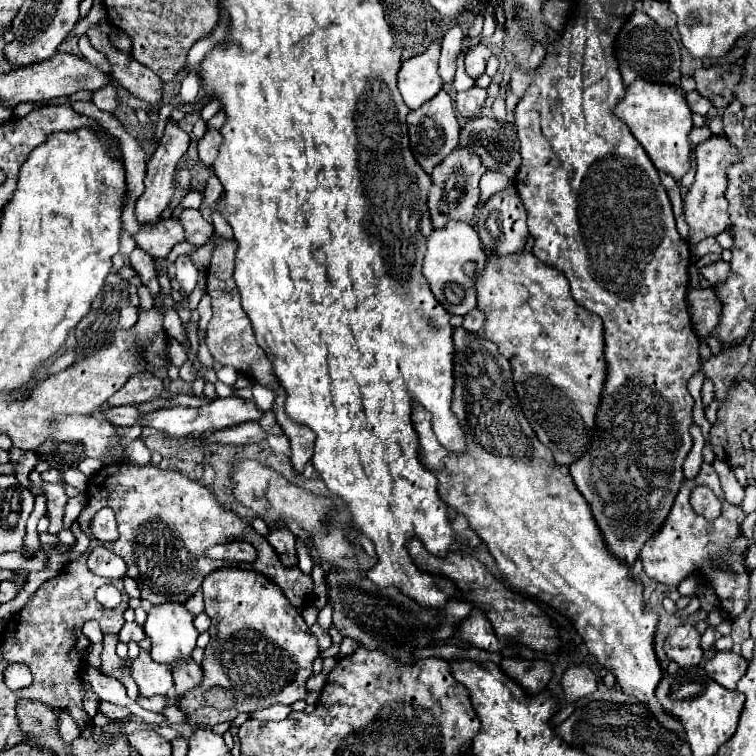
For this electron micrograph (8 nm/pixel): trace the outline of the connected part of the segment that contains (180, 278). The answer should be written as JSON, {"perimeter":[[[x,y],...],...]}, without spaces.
{"perimeter":[[[179,256],[175,260],[175,266],[177,266],[177,282],[179,282],[179,294],[181,296],[189,296],[193,292],[193,288],[197,286],[197,280],[199,280],[199,274],[201,270],[195,268],[189,260],[189,256]]]}

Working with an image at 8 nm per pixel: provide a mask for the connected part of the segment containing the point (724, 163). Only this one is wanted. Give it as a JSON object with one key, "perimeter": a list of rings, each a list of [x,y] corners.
{"perimeter":[[[711,136],[709,140],[701,142],[695,154],[697,154],[697,174],[693,186],[685,196],[685,206],[683,206],[683,214],[689,224],[687,240],[691,244],[697,244],[709,236],[717,236],[719,232],[731,230],[731,220],[727,212],[729,204],[725,200],[725,188],[727,188],[725,170],[729,168],[729,164],[733,164],[733,160],[737,160],[737,152],[733,152],[733,146],[725,140],[725,136]]]}

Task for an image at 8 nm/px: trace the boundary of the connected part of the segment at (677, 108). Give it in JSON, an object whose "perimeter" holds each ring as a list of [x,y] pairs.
{"perimeter":[[[635,80],[631,86],[627,86],[625,96],[613,108],[613,114],[639,140],[657,170],[669,172],[675,180],[679,180],[689,170],[689,132],[693,128],[693,122],[691,108],[681,88],[673,88],[671,84]]]}

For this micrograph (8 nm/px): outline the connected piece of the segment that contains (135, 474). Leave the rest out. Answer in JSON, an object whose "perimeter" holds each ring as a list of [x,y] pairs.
{"perimeter":[[[117,462],[117,464],[109,464],[109,466],[103,466],[89,482],[89,488],[87,488],[87,504],[85,508],[81,510],[79,518],[77,518],[77,524],[81,528],[81,532],[85,536],[91,538],[91,544],[89,548],[93,548],[93,536],[89,532],[89,522],[93,518],[93,514],[101,508],[111,508],[115,512],[115,518],[117,518],[117,526],[119,526],[119,540],[117,542],[111,542],[111,544],[105,544],[109,550],[113,550],[115,554],[119,554],[125,564],[127,564],[127,576],[133,578],[141,590],[141,598],[149,600],[151,604],[165,604],[167,600],[173,600],[173,602],[185,602],[187,598],[191,598],[203,578],[207,576],[207,572],[211,570],[217,570],[217,560],[209,560],[203,556],[203,552],[215,544],[223,544],[223,542],[231,542],[231,540],[245,540],[245,542],[251,542],[257,550],[257,560],[251,562],[251,564],[243,564],[245,568],[251,568],[251,570],[257,570],[261,572],[263,576],[267,576],[269,580],[273,580],[281,590],[283,594],[289,598],[289,602],[297,608],[303,608],[307,604],[307,600],[311,598],[311,592],[313,592],[313,580],[311,576],[305,576],[301,574],[299,568],[295,568],[293,572],[289,572],[289,568],[281,568],[279,560],[277,560],[277,554],[273,552],[273,548],[269,548],[269,542],[259,536],[251,524],[243,522],[241,518],[237,518],[235,514],[227,512],[221,504],[215,498],[213,494],[209,492],[209,488],[197,480],[191,480],[187,476],[183,476],[181,472],[177,470],[163,470],[159,466],[153,466],[153,464],[145,464],[145,466],[139,466],[139,464],[129,464],[129,462]]]}

